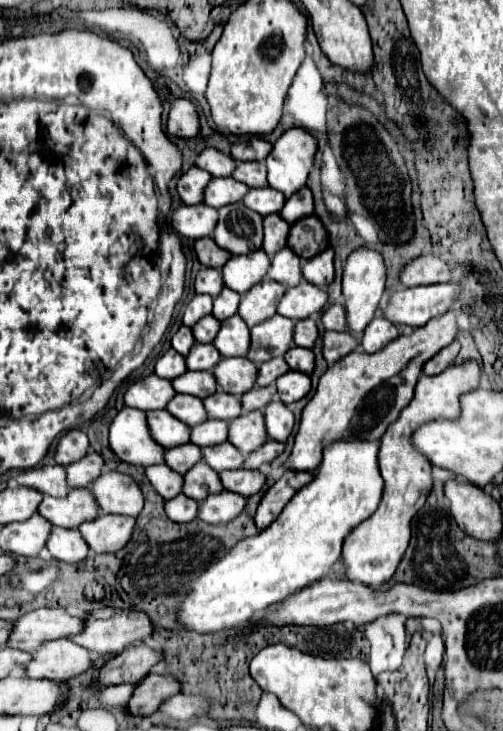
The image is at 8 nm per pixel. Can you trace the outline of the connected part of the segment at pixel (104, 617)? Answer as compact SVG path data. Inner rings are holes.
M99 608L99 610L91 610L83 616L85 620L85 628L79 634L71 634L67 636L67 640L75 642L77 646L83 646L91 652L99 652L99 654L119 654L123 652L127 646L131 646L135 640L143 640L147 636L151 636L151 620L143 614L143 612L135 612L135 610L121 610L121 608Z

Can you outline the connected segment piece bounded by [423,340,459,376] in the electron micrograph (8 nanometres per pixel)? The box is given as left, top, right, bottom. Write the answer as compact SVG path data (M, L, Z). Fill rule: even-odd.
M455 340L453 344L449 344L447 348L443 348L439 354L435 354L431 360L427 360L423 372L425 372L427 376L435 376L435 374L447 370L447 368L455 362L457 354L459 354L459 342Z

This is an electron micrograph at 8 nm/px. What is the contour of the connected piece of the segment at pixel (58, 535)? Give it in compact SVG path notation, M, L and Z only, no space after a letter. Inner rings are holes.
M53 528L45 546L53 558L63 562L81 562L89 552L89 546L81 540L81 534L67 528Z

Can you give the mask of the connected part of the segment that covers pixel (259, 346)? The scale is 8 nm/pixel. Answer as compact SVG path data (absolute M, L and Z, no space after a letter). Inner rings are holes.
M271 316L251 328L251 348L247 358L253 364L263 364L275 356L283 356L293 340L293 320L285 316Z

